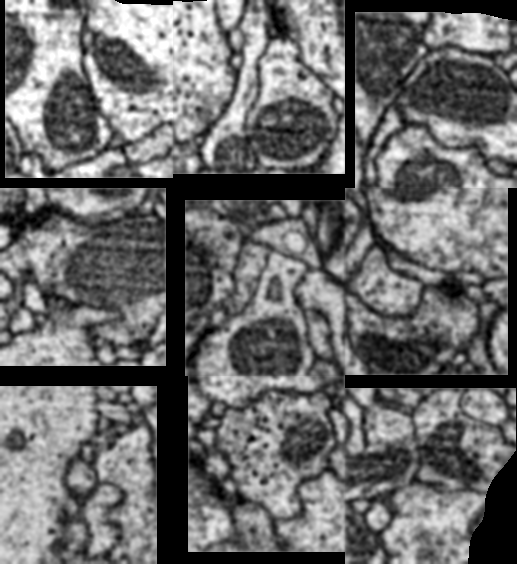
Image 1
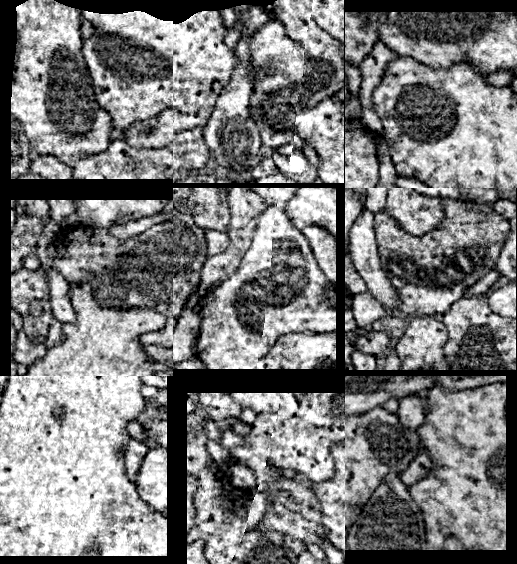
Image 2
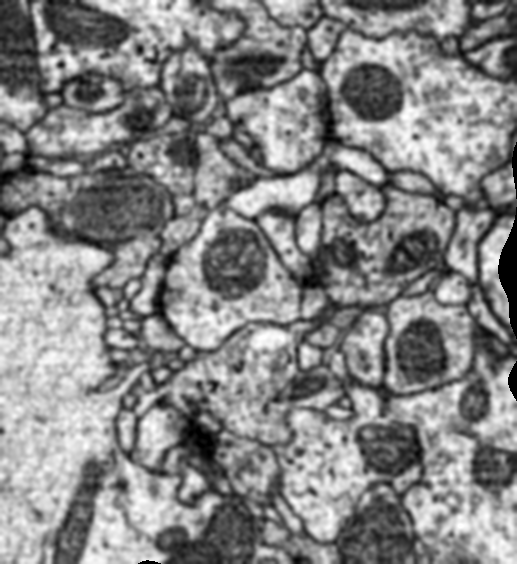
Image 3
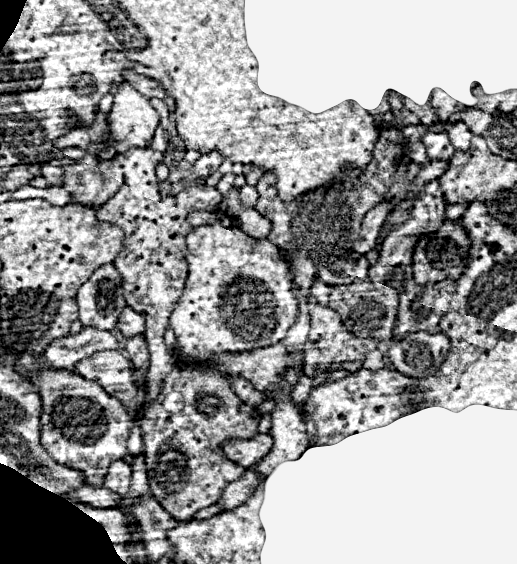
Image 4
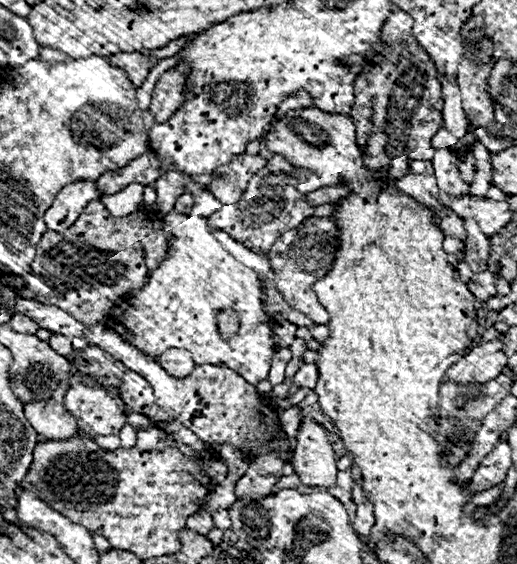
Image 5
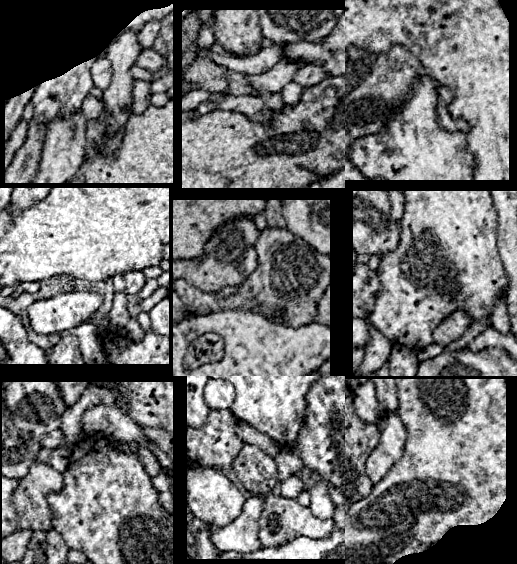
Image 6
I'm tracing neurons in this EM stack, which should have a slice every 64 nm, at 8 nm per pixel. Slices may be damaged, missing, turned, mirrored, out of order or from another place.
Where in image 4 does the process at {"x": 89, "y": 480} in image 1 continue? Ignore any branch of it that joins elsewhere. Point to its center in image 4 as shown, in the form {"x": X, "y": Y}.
{"x": 149, "y": 89}

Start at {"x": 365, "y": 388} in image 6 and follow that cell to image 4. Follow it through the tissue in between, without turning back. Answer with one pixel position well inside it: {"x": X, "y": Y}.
{"x": 247, "y": 452}

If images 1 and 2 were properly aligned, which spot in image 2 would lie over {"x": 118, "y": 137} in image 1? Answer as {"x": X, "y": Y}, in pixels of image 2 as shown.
{"x": 125, "y": 125}

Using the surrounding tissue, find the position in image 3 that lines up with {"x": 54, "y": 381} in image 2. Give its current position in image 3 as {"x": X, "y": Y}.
{"x": 10, "y": 341}

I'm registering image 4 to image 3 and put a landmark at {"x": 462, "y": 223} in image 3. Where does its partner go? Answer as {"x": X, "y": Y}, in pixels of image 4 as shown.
{"x": 168, "y": 521}

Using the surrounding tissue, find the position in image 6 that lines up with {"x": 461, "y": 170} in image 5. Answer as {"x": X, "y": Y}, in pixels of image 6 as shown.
{"x": 257, "y": 69}

